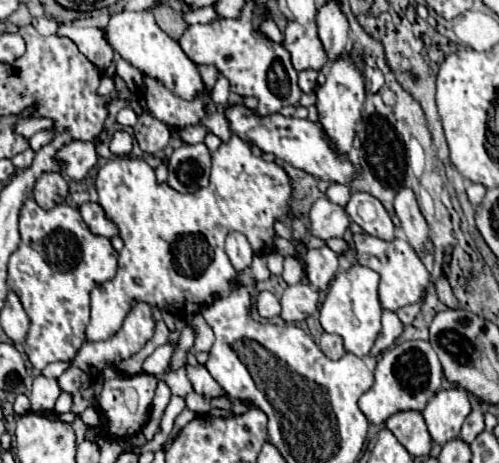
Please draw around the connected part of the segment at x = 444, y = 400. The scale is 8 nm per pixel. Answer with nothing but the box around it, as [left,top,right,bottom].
[422,387,470,445]

